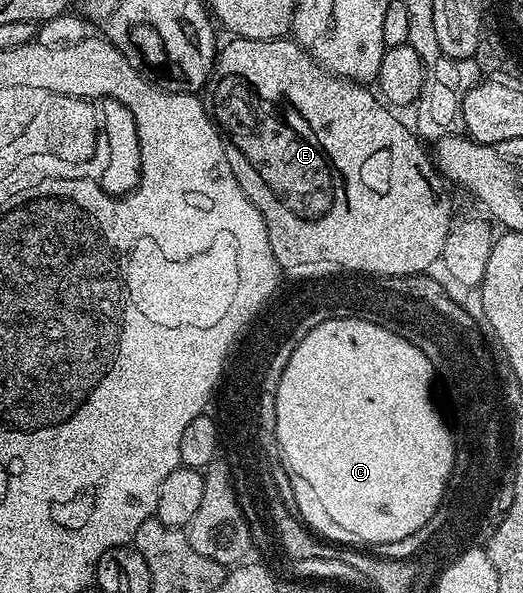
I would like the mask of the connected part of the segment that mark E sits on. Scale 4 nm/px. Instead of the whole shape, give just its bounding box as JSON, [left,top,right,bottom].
[204,37,452,276]

